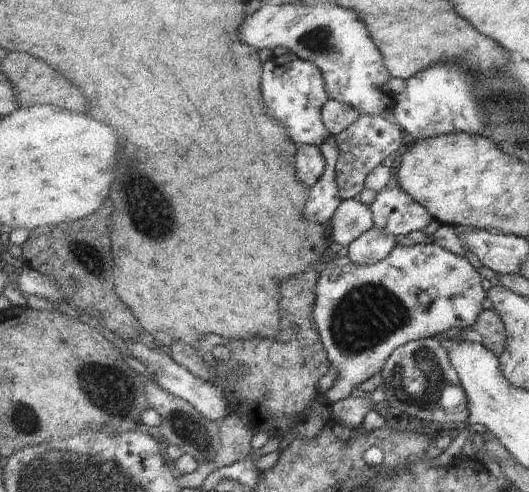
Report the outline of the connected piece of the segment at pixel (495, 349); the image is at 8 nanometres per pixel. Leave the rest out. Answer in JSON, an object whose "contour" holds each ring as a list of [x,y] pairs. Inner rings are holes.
{"contour":[[[492,309],[482,310],[470,329],[482,336],[483,345],[493,355],[498,356],[504,350],[505,330],[500,317]]]}

